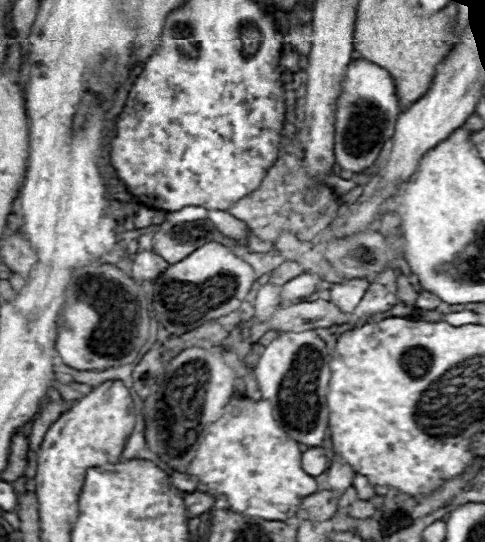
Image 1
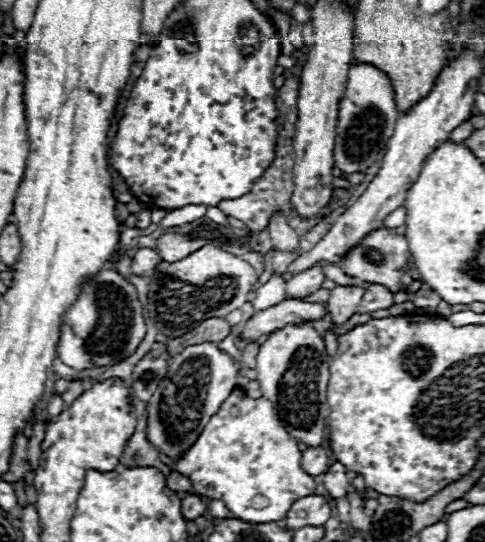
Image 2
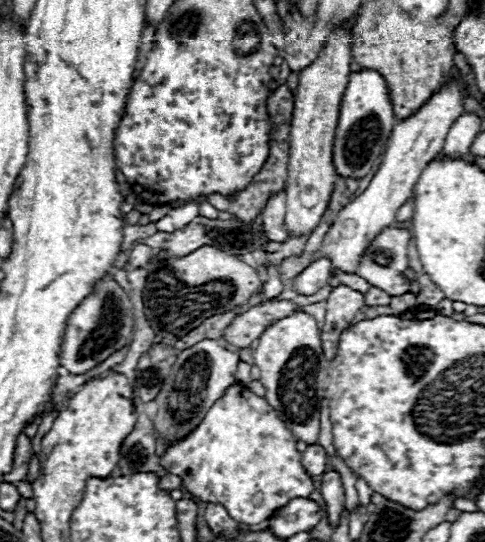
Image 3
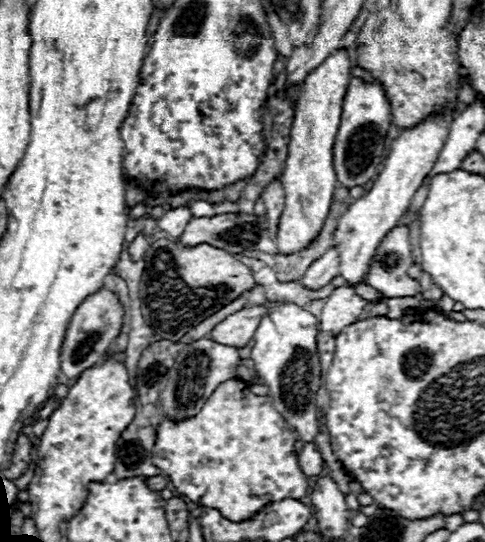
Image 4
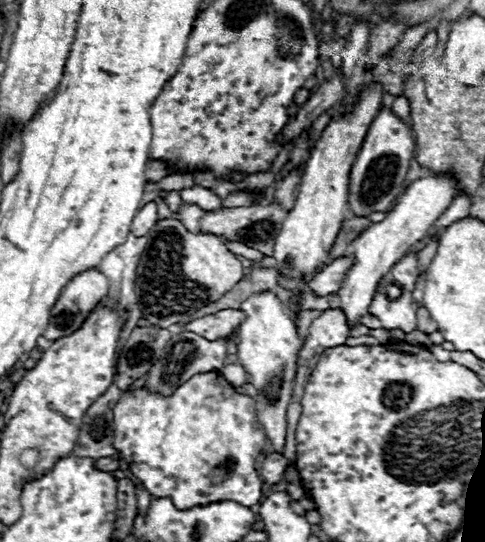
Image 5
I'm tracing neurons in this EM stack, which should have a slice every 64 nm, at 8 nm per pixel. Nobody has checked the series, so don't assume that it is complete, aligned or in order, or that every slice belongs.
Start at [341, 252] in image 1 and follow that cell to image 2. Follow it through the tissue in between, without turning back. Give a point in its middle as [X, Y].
[380, 260]

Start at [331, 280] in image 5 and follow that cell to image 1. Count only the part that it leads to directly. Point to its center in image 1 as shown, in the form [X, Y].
[295, 291]

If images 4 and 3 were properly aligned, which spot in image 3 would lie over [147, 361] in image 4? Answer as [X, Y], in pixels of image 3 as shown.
[148, 362]

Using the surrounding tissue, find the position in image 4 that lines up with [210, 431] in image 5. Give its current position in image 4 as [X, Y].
[242, 434]

